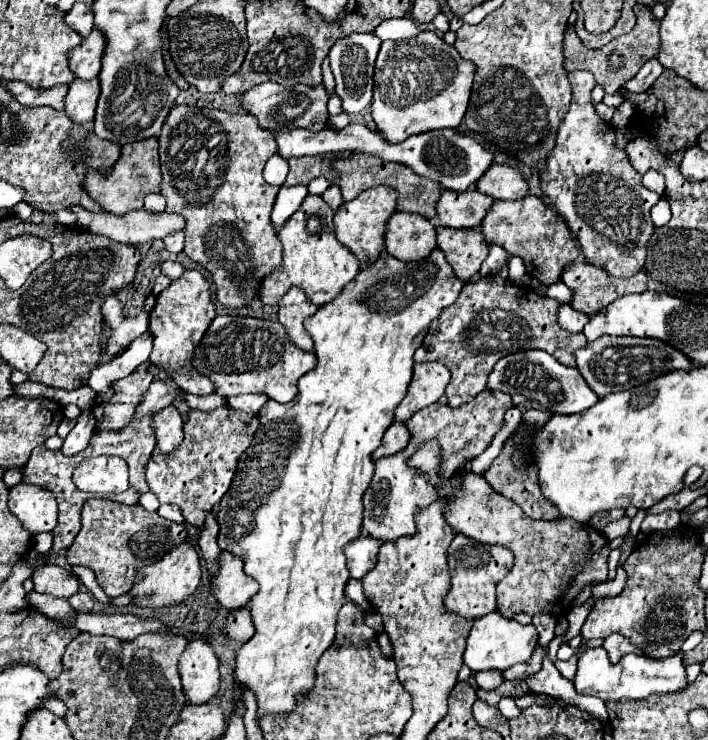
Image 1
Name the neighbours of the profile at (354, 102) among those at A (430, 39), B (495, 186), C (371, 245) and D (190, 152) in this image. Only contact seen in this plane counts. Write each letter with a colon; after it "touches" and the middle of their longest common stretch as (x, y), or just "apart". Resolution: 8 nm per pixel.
A: touches (373, 73)
B: apart
C: apart
D: apart

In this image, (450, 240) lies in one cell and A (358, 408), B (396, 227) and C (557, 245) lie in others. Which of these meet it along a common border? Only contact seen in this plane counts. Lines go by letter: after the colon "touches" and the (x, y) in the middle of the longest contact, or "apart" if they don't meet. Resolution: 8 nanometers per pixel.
A: touches (450, 265)
B: touches (435, 236)
C: touches (484, 236)

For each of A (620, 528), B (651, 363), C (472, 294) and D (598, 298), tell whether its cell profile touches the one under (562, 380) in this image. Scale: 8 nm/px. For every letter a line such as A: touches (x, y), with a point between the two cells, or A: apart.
A: apart
B: touches (587, 383)
C: touches (524, 350)
D: apart

